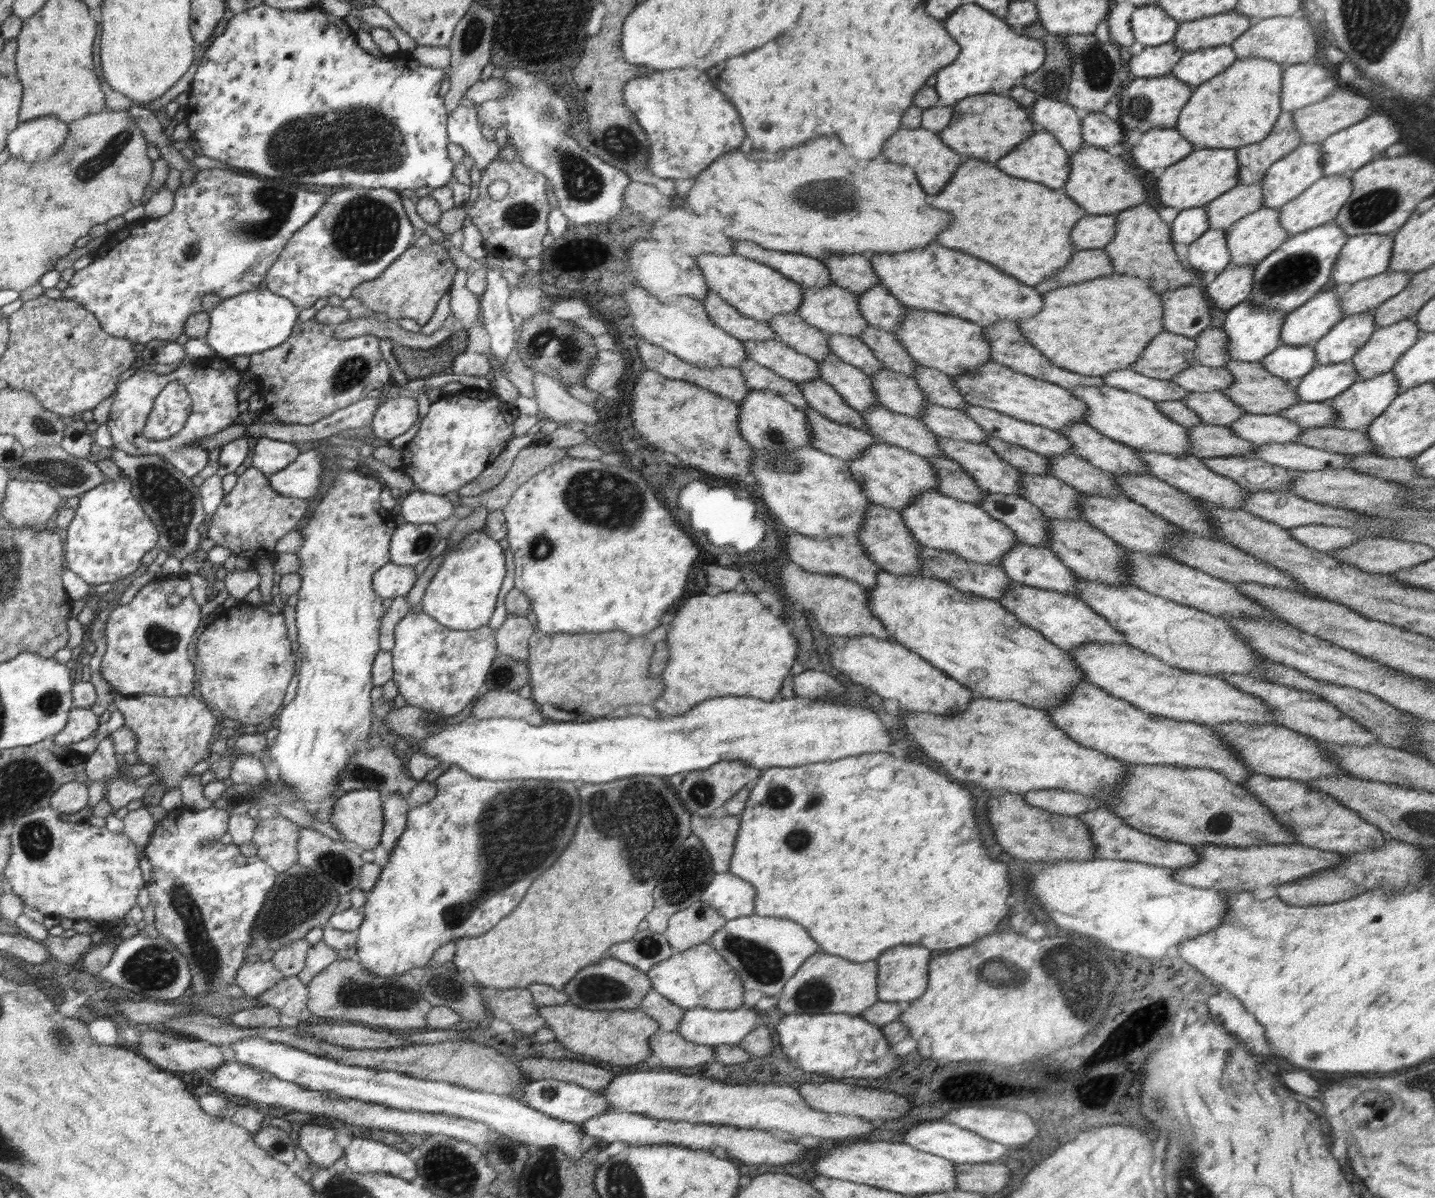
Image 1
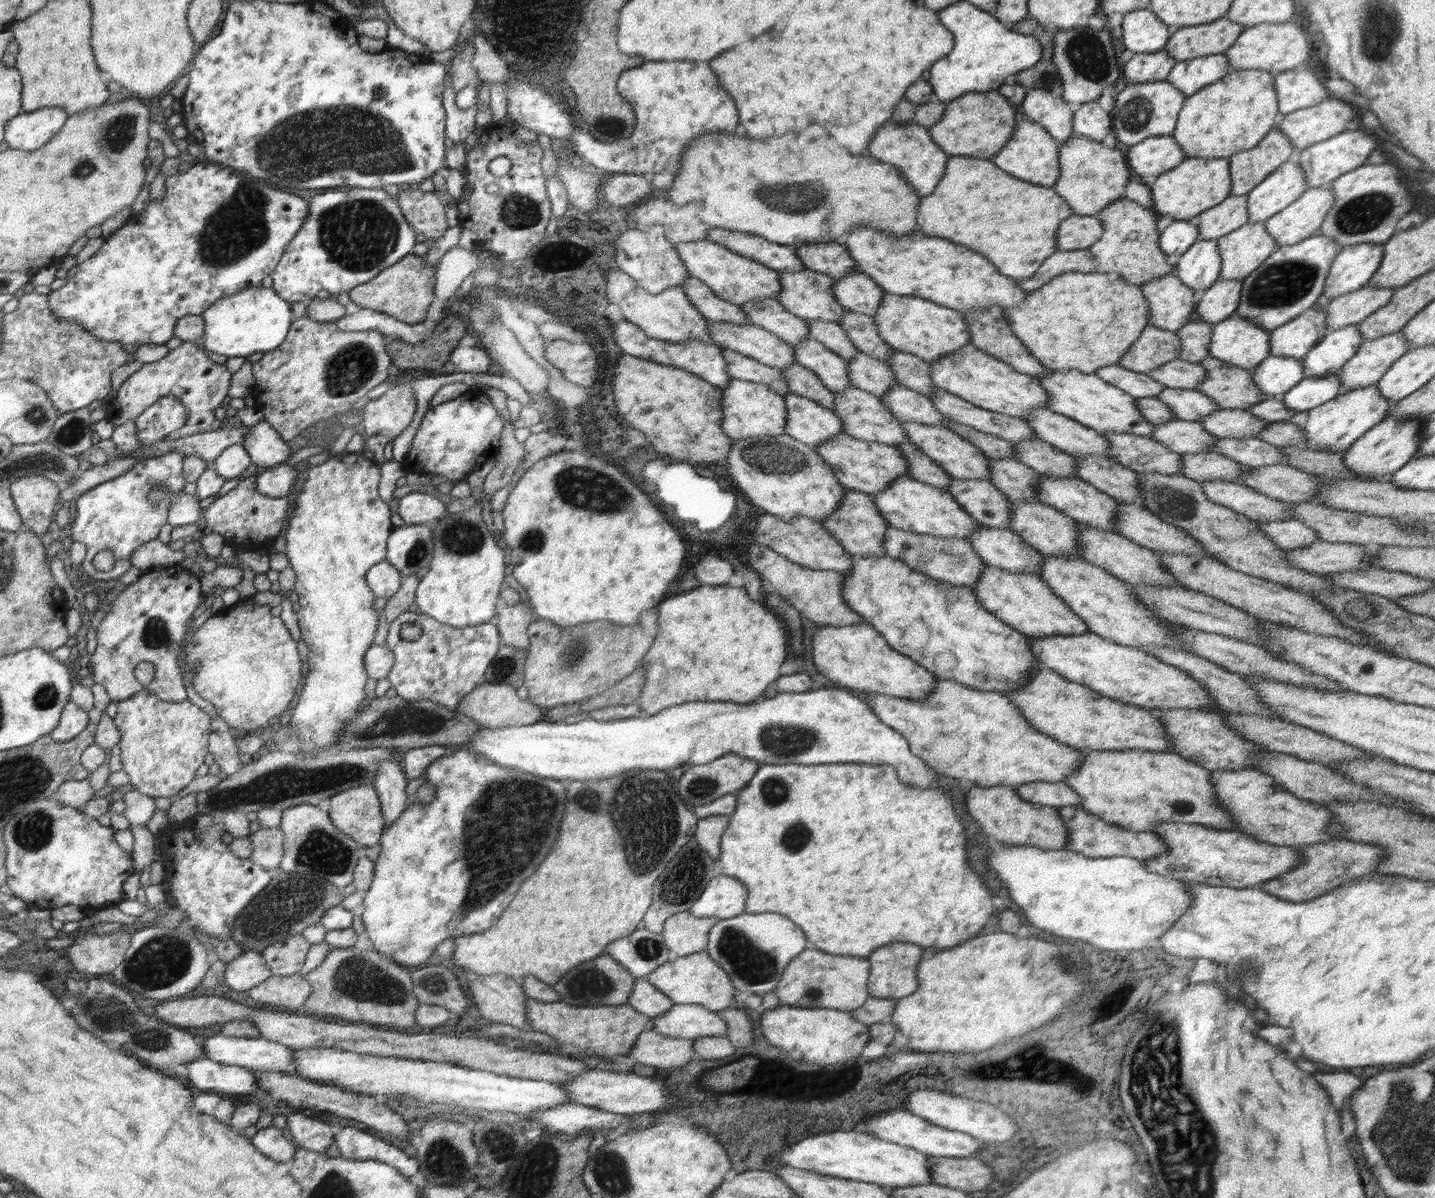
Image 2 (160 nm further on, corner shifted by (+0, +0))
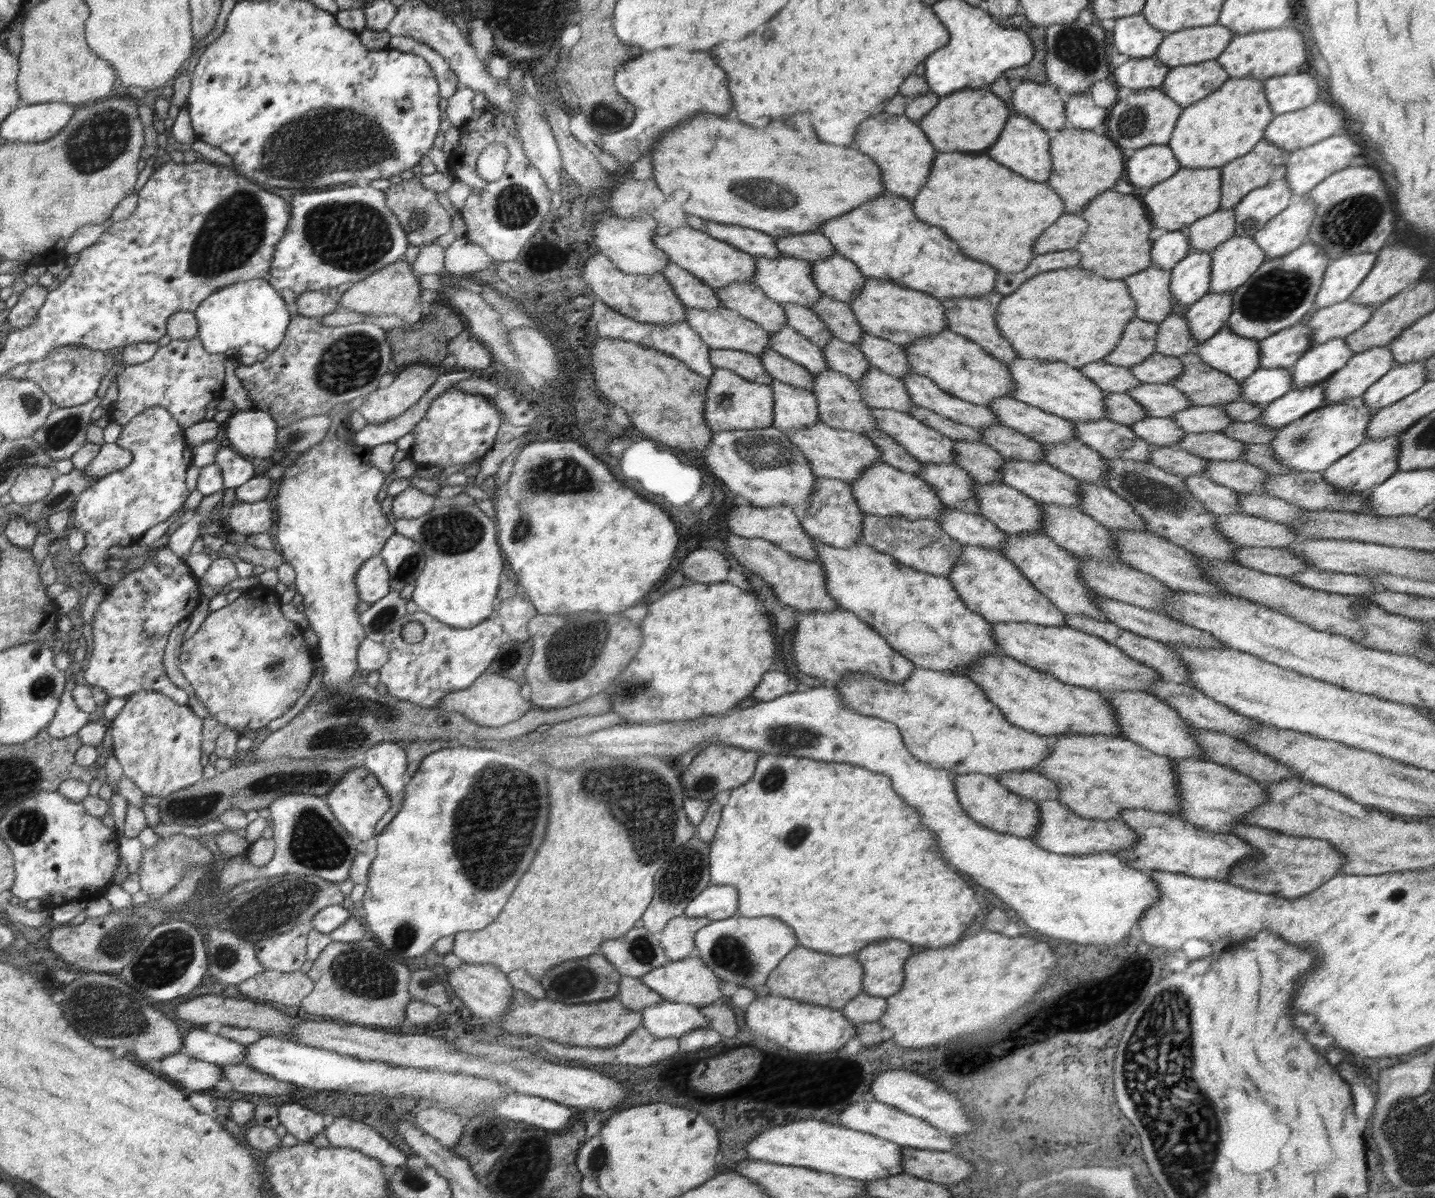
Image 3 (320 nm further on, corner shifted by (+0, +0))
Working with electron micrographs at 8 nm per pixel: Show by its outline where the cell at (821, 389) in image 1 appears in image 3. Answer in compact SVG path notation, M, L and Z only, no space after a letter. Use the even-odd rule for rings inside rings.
M770 348L758 357L764 370L774 379L813 392L814 375L800 363L792 362L788 357L782 356Z

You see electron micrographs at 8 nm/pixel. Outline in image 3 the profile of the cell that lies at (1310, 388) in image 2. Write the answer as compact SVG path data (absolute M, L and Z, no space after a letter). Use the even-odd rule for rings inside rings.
M1318 385L1293 389L1273 400L1257 418L1260 424L1280 428L1323 405L1324 389Z

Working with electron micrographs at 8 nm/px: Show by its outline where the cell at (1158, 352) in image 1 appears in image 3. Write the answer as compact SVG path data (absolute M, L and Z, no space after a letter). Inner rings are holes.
M1134 318L1123 330L1120 342L1103 360L1116 366L1129 368L1155 352L1158 325L1155 322Z

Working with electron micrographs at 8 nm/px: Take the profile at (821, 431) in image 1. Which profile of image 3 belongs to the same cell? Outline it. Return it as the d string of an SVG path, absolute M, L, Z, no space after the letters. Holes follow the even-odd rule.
M774 379L771 382L771 388L774 390L775 397L775 418L772 426L780 429L782 432L789 430L798 430L804 427L812 426L821 421L815 394L805 388L790 386L789 384Z

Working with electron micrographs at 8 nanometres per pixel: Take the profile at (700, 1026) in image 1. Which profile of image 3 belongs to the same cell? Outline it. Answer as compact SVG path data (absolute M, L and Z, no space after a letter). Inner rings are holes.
M668 999L642 1009L642 1014L642 1027L655 1037L680 1038L700 1028L710 1027L710 1018L702 1015L697 1005Z

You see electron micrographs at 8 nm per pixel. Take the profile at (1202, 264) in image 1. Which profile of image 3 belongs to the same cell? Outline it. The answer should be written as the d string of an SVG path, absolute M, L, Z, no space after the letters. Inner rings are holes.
M1190 250L1171 271L1170 292L1180 306L1190 306L1209 292L1211 253Z

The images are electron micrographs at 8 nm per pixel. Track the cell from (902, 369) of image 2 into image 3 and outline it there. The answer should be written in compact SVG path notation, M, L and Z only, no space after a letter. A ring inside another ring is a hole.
M864 333L854 346L864 353L872 367L878 367L900 380L912 373L904 348L893 342Z

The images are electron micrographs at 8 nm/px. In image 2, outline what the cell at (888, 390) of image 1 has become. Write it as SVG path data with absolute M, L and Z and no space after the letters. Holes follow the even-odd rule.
M861 351L847 360L847 367L852 386L867 390L878 398L888 392L890 385L898 383L886 362Z

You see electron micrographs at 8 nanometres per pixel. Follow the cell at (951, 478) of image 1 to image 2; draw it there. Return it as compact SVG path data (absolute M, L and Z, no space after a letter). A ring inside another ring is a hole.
M910 441L896 443L907 462L907 476L911 479L931 484L939 489L946 488L952 476L934 460L928 458L915 444Z

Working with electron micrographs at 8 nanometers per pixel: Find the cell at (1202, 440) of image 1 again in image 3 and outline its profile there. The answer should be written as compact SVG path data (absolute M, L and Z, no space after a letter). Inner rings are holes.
M1146 417L1129 427L1138 438L1158 447L1175 446L1188 433L1180 428L1172 417Z

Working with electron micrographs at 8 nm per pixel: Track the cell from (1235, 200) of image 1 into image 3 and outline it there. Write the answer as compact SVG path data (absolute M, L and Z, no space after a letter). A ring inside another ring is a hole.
M1231 208L1230 210L1218 210L1204 216L1204 218L1196 220L1185 230L1188 234L1191 250L1205 250L1211 253L1220 243L1226 242L1235 235L1235 228L1235 210Z

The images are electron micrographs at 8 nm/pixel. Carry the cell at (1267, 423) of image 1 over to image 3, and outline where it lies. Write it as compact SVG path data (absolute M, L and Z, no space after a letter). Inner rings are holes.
M1192 405L1189 409L1175 412L1172 416L1174 422L1185 432L1200 434L1203 432L1221 432L1233 423L1222 406Z

